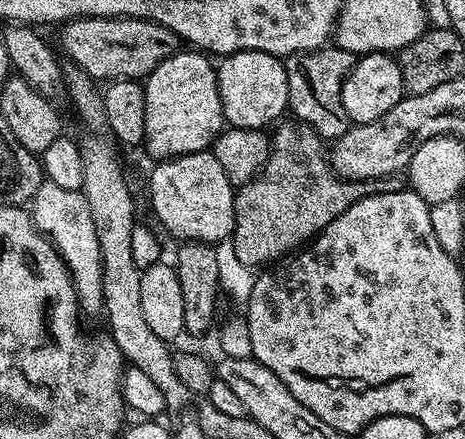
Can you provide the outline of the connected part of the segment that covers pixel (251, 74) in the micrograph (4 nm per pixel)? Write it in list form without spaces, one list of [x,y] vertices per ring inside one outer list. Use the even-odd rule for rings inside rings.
[[[256,50],[234,52],[217,65],[217,70],[222,114],[229,127],[265,129],[266,124],[273,125],[277,116],[287,111],[288,74],[279,57]]]

